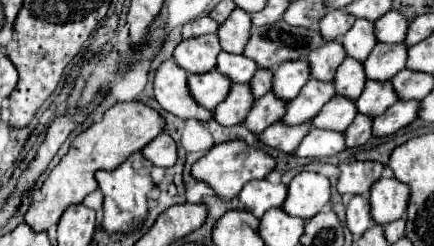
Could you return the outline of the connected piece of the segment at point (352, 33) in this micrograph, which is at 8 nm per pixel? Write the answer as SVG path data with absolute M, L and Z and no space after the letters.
M356 20L354 26L342 36L342 46L346 50L346 56L364 62L370 54L370 50L376 46L374 36L374 22L368 20Z

